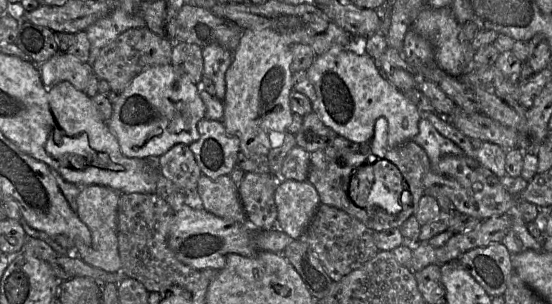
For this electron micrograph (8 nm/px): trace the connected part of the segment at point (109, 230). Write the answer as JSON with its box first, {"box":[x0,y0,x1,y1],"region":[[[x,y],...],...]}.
{"box":[71,185,122,273],"region":[[[99,185],[81,186],[77,197],[76,214],[85,223],[92,236],[92,243],[86,246],[75,243],[71,252],[94,267],[98,267],[110,273],[121,273],[122,262],[119,254],[118,242],[118,201],[119,193],[112,188]]]}

